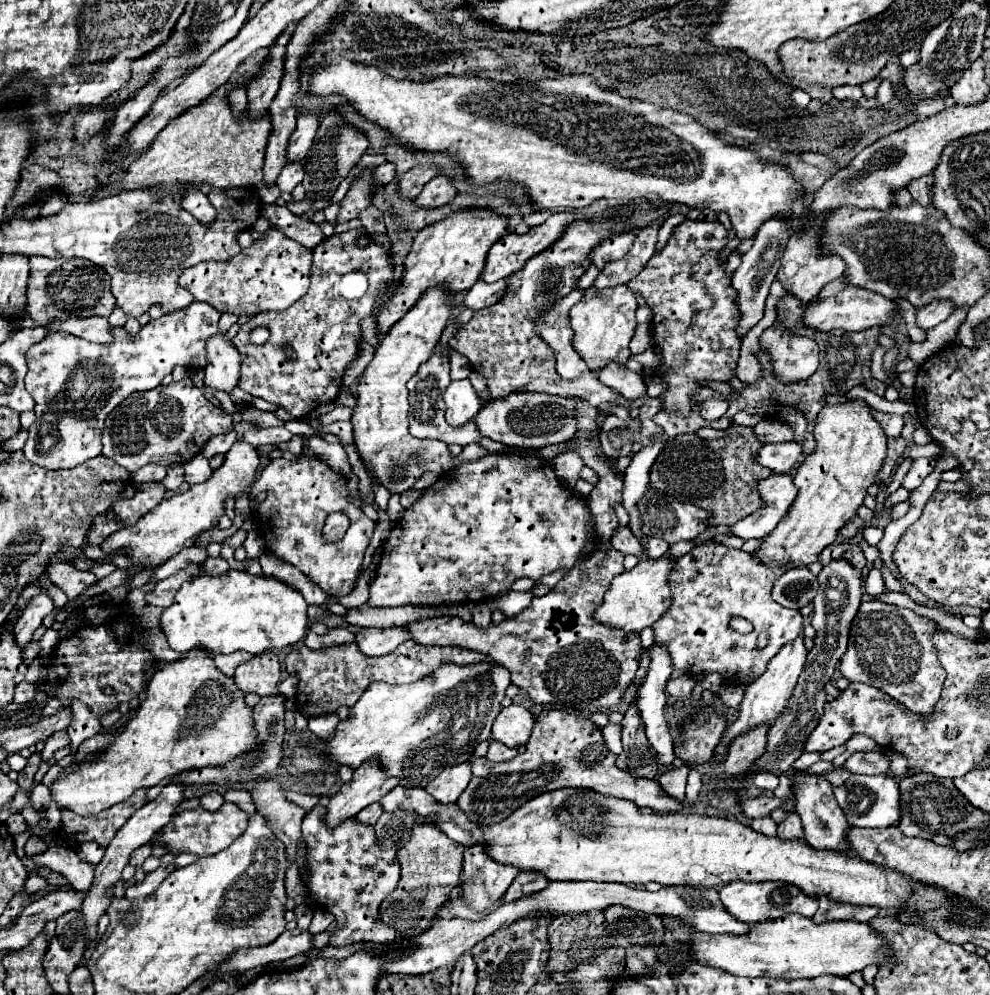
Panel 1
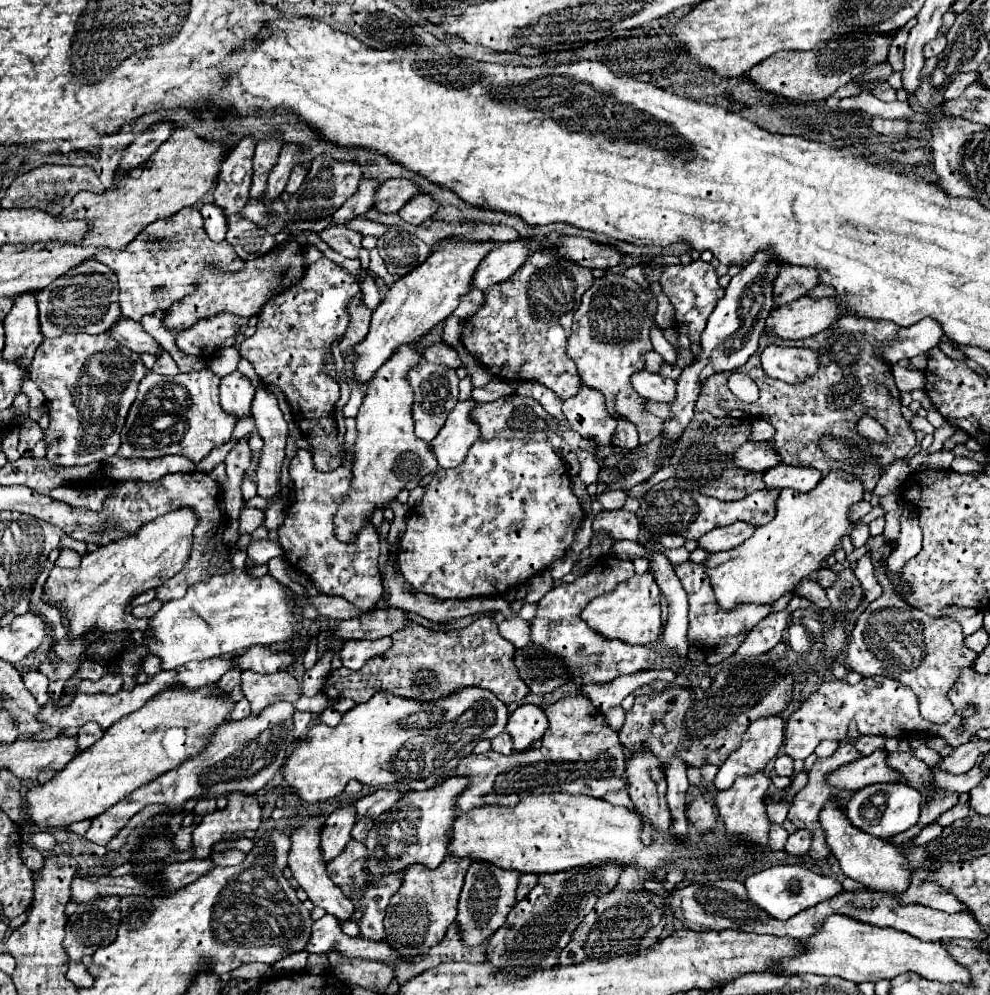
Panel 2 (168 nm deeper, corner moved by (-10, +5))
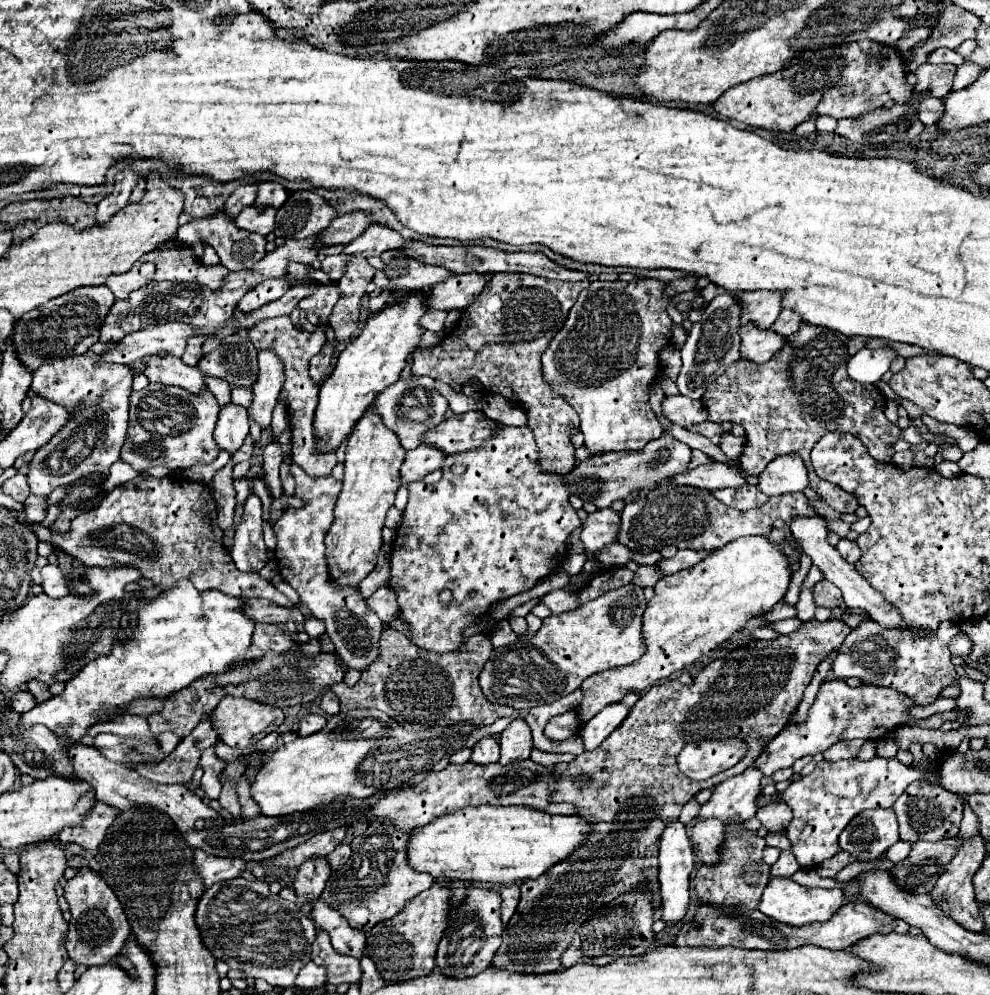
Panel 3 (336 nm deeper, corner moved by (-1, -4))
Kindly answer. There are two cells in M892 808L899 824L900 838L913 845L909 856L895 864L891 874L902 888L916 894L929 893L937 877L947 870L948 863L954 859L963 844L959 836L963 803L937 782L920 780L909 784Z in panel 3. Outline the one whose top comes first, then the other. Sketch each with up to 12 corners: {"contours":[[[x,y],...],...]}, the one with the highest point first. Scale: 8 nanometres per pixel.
{"contours":[[[935,781],[892,808],[903,841],[959,835],[963,803]],[[959,835],[918,840],[891,869],[902,888],[926,894],[947,870]]]}

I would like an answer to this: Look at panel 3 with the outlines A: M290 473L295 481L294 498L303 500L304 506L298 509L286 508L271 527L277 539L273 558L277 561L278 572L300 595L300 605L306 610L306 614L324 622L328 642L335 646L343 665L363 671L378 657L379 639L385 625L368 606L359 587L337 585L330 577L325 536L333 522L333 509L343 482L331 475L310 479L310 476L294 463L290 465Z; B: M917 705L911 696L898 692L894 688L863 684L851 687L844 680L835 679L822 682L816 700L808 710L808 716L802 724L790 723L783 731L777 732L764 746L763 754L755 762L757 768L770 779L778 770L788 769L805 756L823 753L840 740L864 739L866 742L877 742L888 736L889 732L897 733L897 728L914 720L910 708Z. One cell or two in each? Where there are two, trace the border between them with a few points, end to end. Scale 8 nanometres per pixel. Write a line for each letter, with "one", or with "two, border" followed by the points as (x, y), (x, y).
A: one
B: one

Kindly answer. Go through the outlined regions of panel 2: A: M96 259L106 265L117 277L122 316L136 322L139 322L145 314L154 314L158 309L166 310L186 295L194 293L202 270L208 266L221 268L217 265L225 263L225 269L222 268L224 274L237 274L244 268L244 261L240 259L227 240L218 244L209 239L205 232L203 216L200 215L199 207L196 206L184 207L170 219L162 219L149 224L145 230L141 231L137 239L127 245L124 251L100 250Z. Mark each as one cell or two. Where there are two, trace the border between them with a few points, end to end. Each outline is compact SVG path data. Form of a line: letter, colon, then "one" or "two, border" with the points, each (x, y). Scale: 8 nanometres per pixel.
A: one

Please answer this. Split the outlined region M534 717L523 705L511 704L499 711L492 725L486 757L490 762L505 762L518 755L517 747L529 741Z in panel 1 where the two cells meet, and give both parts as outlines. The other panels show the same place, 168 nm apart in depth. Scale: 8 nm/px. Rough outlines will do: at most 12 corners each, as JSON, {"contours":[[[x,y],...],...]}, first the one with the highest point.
{"contours":[[[523,705],[499,711],[491,738],[508,748],[529,741],[534,717]],[[490,739],[486,754],[490,762],[505,762],[518,755],[516,748]]]}

